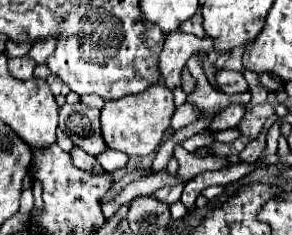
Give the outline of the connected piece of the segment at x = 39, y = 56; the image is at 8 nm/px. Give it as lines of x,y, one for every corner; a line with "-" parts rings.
45,39
45,41
35,43
27,55
35,57
35,63
45,63
47,57
53,53
53,49
55,49
55,39

